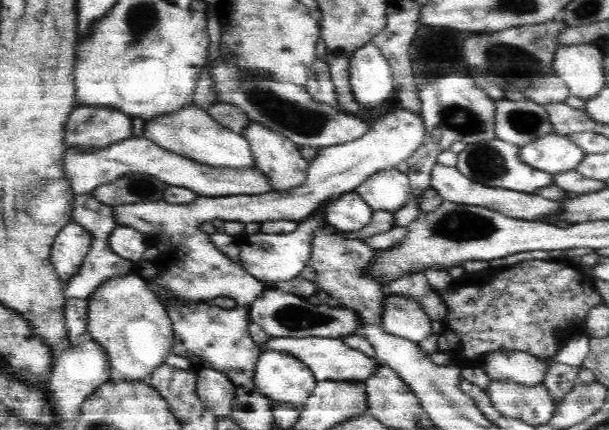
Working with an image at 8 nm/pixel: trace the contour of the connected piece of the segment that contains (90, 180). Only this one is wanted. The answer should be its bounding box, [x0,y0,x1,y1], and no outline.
[64,136,274,196]

